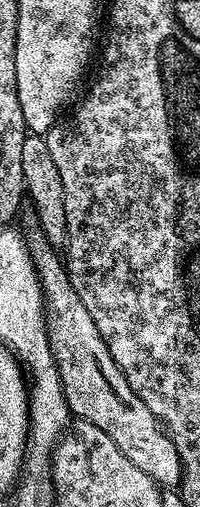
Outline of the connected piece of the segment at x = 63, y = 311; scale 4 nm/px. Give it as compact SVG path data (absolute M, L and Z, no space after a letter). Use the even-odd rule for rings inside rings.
M22 207L19 213L20 220L25 245L29 248L43 290L47 338L57 363L59 378L63 382L63 394L70 413L78 420L91 422L91 426L99 426L99 430L103 430L103 434L107 434L107 438L111 438L111 442L115 442L115 446L119 446L119 450L123 450L123 454L127 454L127 458L131 458L131 462L135 462L135 466L139 466L139 470L143 470L143 474L147 474L162 489L176 489L181 482L181 459L177 447L171 442L169 433L165 431L161 421L155 418L155 414L147 410L139 394L131 390L123 370L119 370L115 358L111 358L111 350L107 350L107 342L103 342L103 334L99 334L99 326L95 326L87 306L83 306L79 294L75 294L75 286L71 286L62 253L54 248L51 241L43 234L36 212L32 207Z

